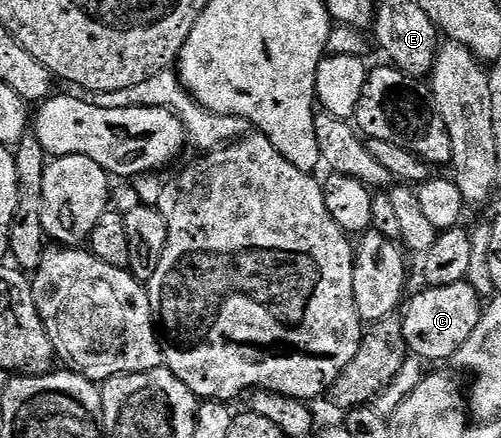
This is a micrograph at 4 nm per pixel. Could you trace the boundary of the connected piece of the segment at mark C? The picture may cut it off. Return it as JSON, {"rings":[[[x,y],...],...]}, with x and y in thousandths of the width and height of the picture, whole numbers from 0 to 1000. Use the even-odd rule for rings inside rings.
{"rings":[[[936,642],[894,648],[892,653],[858,653],[844,671],[812,687],[806,699],[810,719],[802,726],[800,779],[834,817],[852,829],[882,831],[888,817],[920,801],[962,731],[966,680]]]}

